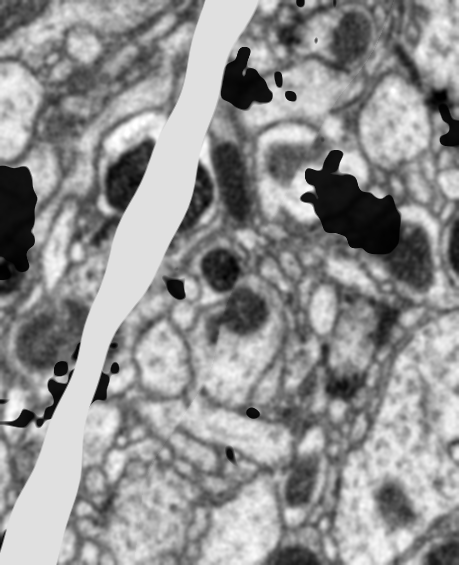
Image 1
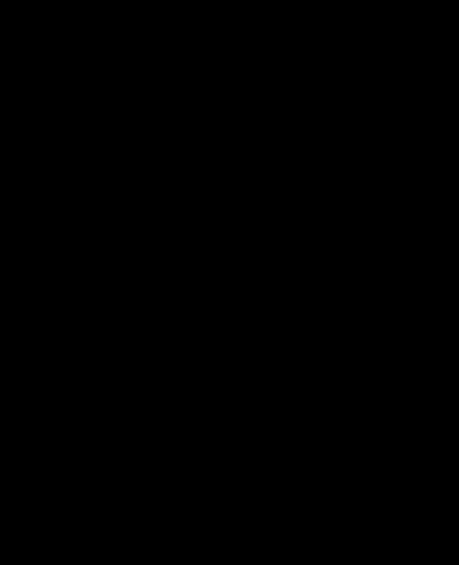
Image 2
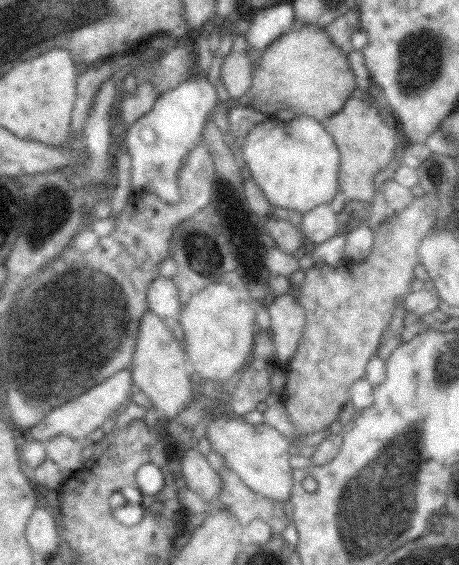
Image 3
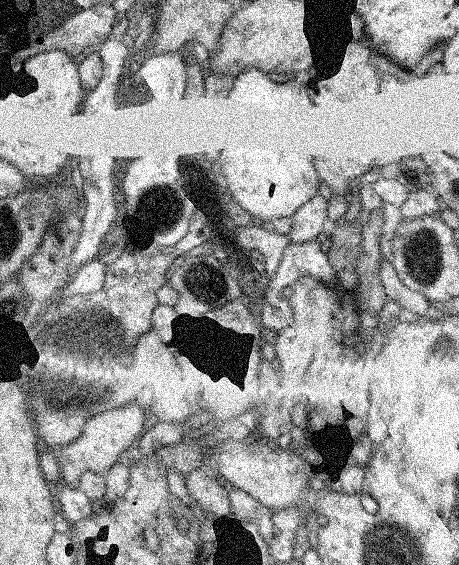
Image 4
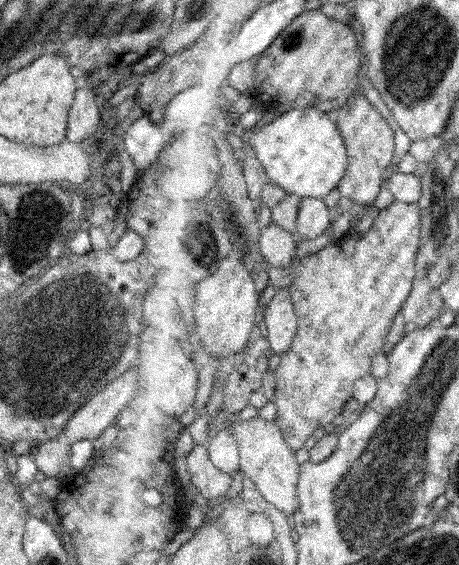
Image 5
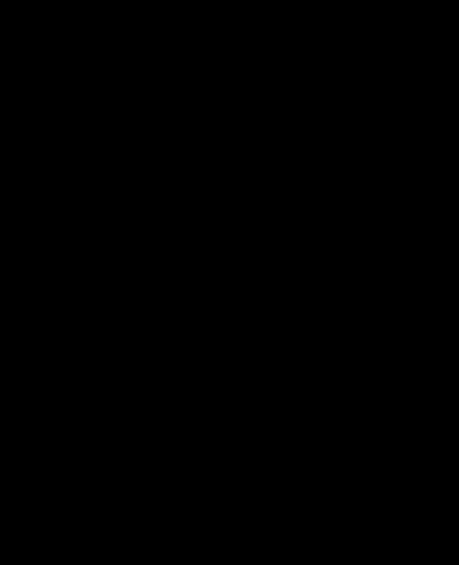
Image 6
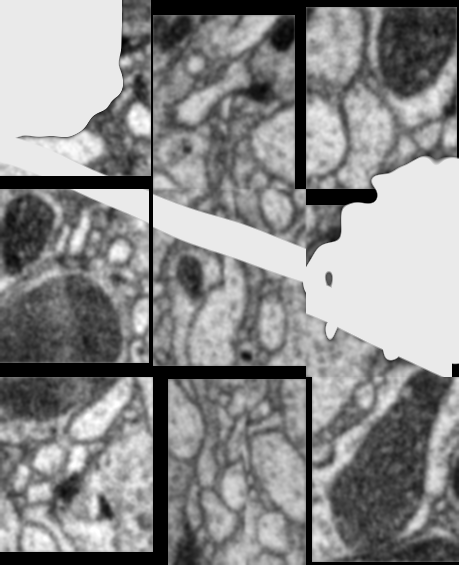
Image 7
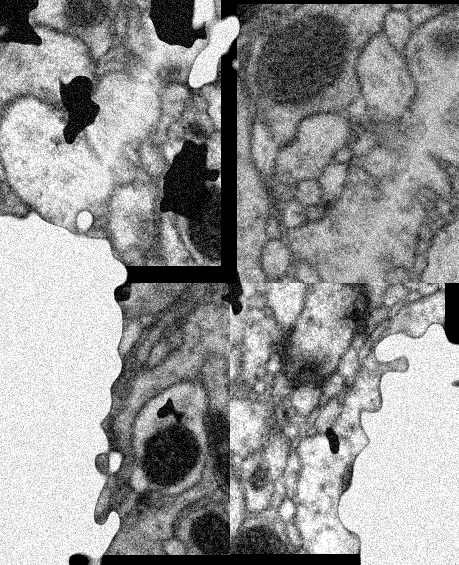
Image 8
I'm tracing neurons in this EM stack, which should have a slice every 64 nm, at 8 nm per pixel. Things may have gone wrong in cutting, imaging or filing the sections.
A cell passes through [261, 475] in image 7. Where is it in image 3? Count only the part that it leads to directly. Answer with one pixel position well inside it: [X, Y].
[260, 456]

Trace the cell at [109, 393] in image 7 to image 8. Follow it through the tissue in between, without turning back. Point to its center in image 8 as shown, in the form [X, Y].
[320, 137]

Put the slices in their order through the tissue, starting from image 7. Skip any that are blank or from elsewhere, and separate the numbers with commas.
7, 5, 3, 4, 8, 1

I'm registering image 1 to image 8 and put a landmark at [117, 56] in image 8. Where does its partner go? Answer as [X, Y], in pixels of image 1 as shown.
[390, 63]

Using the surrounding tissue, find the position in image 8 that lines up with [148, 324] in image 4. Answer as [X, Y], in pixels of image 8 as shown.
[379, 29]

